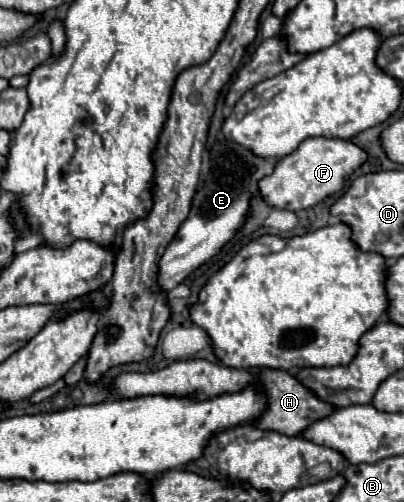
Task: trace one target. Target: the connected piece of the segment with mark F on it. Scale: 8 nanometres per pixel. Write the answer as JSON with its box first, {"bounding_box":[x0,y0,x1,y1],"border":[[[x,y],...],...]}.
{"bounding_box":[259,137,367,211],"border":[[[311,137],[305,139],[297,151],[285,155],[275,165],[275,173],[265,177],[259,183],[261,195],[265,201],[277,209],[303,211],[309,209],[323,199],[339,193],[347,179],[367,161],[367,151],[347,139],[329,139],[329,137]]]}

